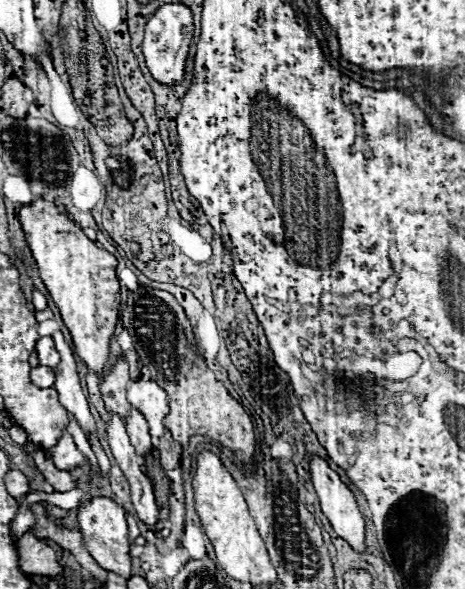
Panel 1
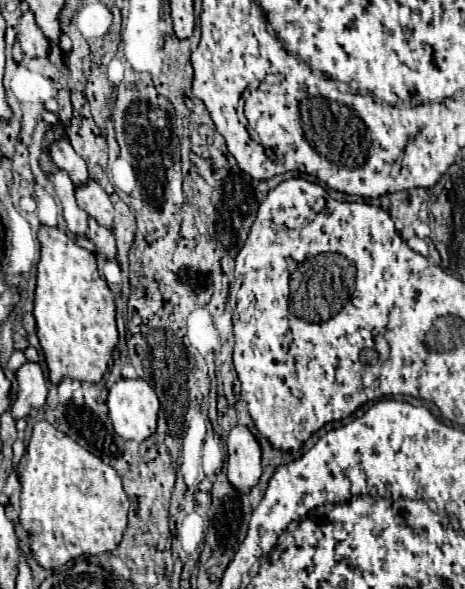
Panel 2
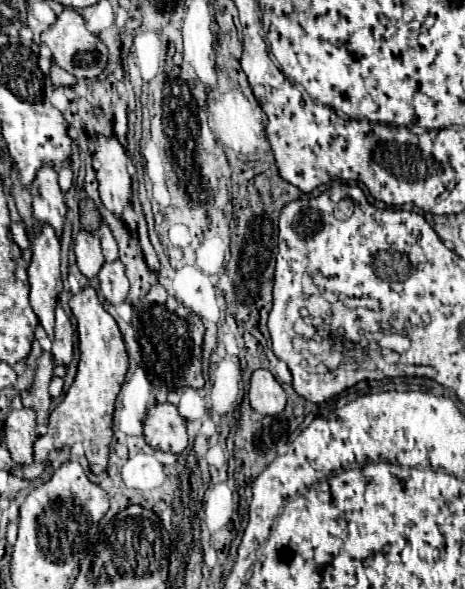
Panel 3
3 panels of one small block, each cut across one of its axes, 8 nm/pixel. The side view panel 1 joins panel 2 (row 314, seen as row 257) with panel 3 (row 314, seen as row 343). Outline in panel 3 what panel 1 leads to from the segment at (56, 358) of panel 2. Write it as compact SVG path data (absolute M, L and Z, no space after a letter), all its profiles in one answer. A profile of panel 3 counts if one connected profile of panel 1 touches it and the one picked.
M92 286L82 288L78 294L70 296L68 302L78 328L80 342L80 362L78 372L68 388L66 396L58 404L58 408L50 414L48 432L34 442L34 464L46 464L48 452L62 446L72 446L74 442L82 442L86 450L86 458L92 474L100 474L108 464L108 446L112 442L112 420L114 420L114 404L124 382L128 370L128 354L124 348L124 340L116 320L104 310L98 294Z

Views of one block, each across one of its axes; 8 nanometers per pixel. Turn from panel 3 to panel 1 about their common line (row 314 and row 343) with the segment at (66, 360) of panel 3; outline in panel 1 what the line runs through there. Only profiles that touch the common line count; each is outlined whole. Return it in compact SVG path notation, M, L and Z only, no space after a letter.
M54 332L52 338L56 342L56 350L62 356L62 362L56 368L56 384L54 384L54 388L60 394L60 404L70 414L74 414L74 418L78 420L80 428L86 434L94 434L96 432L96 424L94 424L94 418L92 418L92 414L88 410L88 402L86 402L86 396L82 392L82 386L80 386L80 378L78 378L78 370L76 370L76 360L74 360L72 348L66 344L62 332Z

